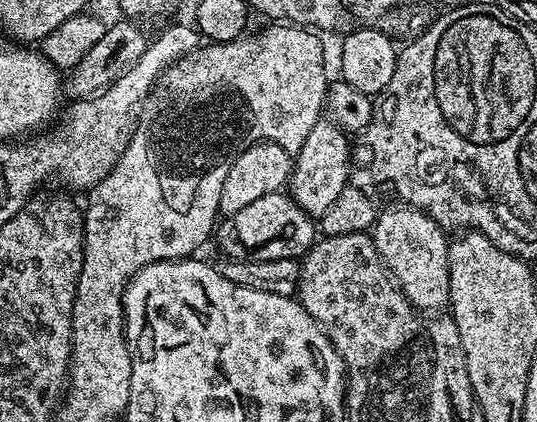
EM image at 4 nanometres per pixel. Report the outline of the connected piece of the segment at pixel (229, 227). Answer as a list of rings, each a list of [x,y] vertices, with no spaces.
[[[284,191],[262,195],[262,199],[254,199],[254,203],[242,207],[242,211],[227,214],[219,222],[214,233],[214,241],[220,244],[221,251],[225,253],[223,256],[233,261],[265,261],[266,259],[290,259],[291,257],[300,259],[316,244],[317,240],[317,222],[309,217],[306,211],[302,211],[296,200]]]

